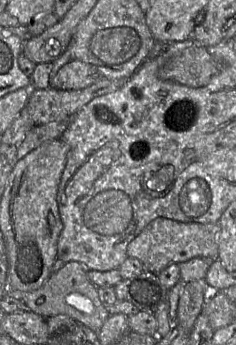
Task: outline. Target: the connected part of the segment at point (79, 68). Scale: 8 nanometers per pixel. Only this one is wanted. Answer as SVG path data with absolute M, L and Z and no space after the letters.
M72 60L61 67L50 87L58 90L81 90L104 78L95 66Z

